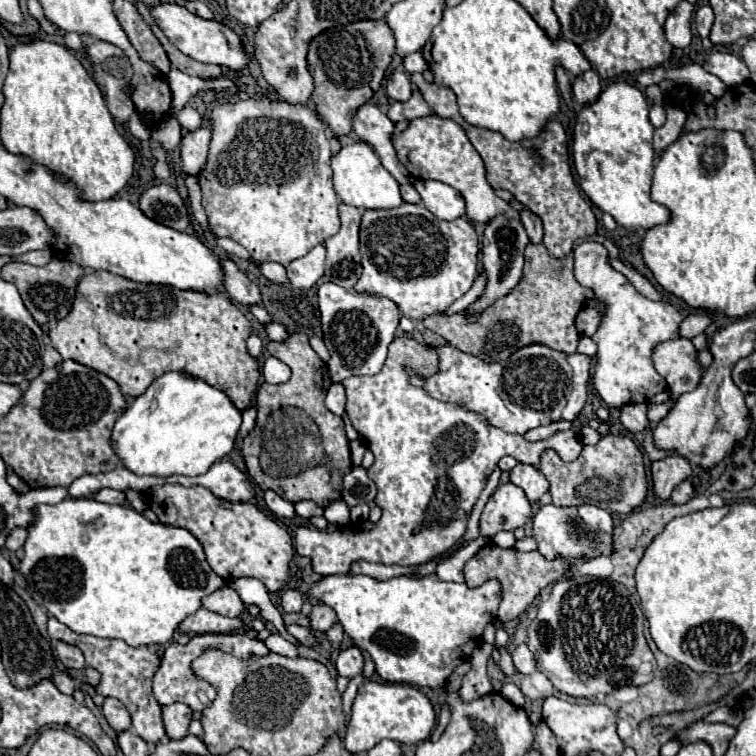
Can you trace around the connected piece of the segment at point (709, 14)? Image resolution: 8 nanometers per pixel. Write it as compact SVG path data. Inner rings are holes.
M702 6L696 10L696 30L698 30L700 38L708 38L712 22L714 22L714 12L710 6Z

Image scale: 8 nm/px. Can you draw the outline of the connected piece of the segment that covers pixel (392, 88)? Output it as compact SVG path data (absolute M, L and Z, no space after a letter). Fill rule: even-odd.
M394 72L388 80L388 96L392 100L398 102L406 102L412 96L412 88L410 88L410 78L402 72Z

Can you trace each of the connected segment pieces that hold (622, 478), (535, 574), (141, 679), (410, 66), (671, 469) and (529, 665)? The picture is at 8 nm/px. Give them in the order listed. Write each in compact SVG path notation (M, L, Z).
M606 434L596 446L584 446L574 462L562 462L554 450L546 450L540 458L540 472L550 482L550 494L556 506L594 504L608 512L628 514L638 508L648 494L648 478L640 448L622 434Z
M486 544L484 548L478 550L476 556L472 556L466 566L464 566L464 576L468 588L482 586L486 580L498 580L502 584L502 602L498 608L498 620L508 622L518 618L530 604L532 600L540 594L544 586L550 582L556 582L558 578L564 576L568 570L568 564L560 558L548 562L540 552L516 552L516 550L504 550L494 544Z
M54 616L48 618L48 636L52 640L74 644L84 652L86 664L100 672L100 682L96 686L96 692L102 694L104 698L106 696L118 698L128 708L128 712L132 716L132 728L142 740L158 744L166 736L166 730L164 730L164 724L162 724L162 708L156 702L156 698L152 698L152 676L160 666L160 658L156 656L154 650L150 650L148 646L132 648L132 646L128 646L126 642L120 642L120 640L80 636L76 632L68 630L68 626L58 622Z
M414 52L414 54L408 54L404 58L404 68L408 74L414 74L414 72L424 72L428 70L428 62L424 60L422 52Z
M668 456L664 460L652 462L652 480L654 494L662 500L668 500L672 490L692 474L690 462L682 456Z
M520 644L512 650L512 660L514 660L514 666L520 674L532 674L536 672L536 660L534 660L534 654L528 650L526 644Z

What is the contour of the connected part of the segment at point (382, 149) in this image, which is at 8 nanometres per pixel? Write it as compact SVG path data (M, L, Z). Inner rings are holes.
M374 104L360 106L360 110L354 116L354 132L362 142L374 148L380 162L396 176L396 180L400 180L400 184L412 184L408 170L398 164L396 150L390 140L394 132L394 122L390 122L390 118L382 114L378 106Z

